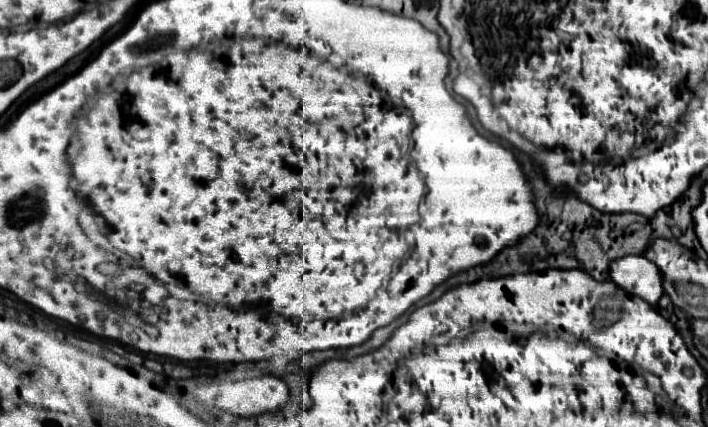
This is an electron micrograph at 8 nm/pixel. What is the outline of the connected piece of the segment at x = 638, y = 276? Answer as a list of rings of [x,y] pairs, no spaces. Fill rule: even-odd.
[[[625,255],[615,259],[609,267],[609,277],[627,293],[649,301],[649,305],[657,305],[665,293],[663,273],[645,255]]]

